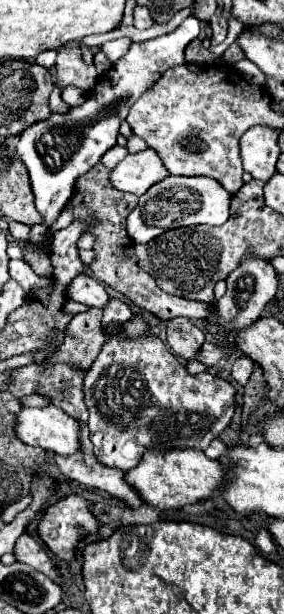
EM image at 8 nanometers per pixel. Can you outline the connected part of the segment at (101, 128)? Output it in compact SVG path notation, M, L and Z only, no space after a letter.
M188 17L172 33L148 41L132 43L128 53L122 59L118 59L112 65L112 69L108 69L98 77L98 83L88 93L84 105L72 107L66 115L52 113L50 119L42 123L34 123L34 127L22 131L16 151L30 173L32 191L36 197L36 209L42 215L42 223L30 229L28 243L32 249L46 247L52 225L56 223L66 203L72 199L76 179L84 175L90 167L94 167L112 145L116 145L120 121L126 119L130 105L136 99L140 99L140 95L166 69L184 63L184 49L194 37L198 37L198 33L200 33L200 21L196 17Z

